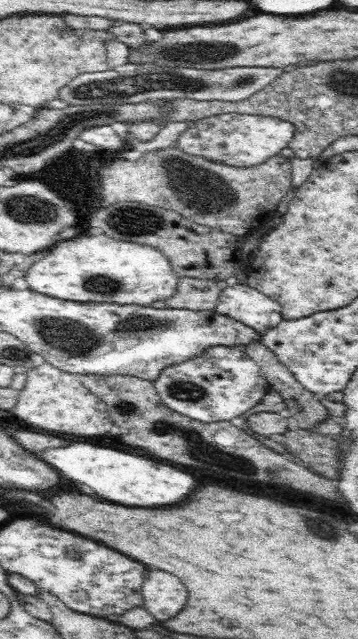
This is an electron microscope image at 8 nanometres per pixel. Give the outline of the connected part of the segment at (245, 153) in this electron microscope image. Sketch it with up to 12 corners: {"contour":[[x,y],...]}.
{"contour":[[252,113],[202,117],[175,151],[249,168],[280,155],[294,126]]}

